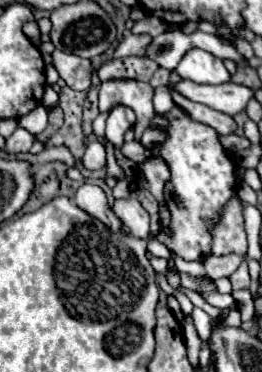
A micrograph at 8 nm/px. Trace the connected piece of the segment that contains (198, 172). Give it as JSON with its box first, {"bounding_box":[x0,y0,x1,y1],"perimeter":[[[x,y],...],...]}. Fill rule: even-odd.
{"bounding_box":[153,106,237,262],"perimeter":[[[173,106],[165,118],[169,122],[167,126],[155,124],[153,128],[167,134],[167,140],[159,144],[159,158],[171,172],[163,186],[165,206],[171,212],[171,234],[165,234],[163,224],[159,222],[161,230],[155,240],[165,244],[175,256],[193,262],[201,256],[211,256],[211,228],[221,222],[227,202],[237,194],[237,162],[233,156],[227,156],[227,150],[219,140],[219,132],[193,120],[181,106]]]}

